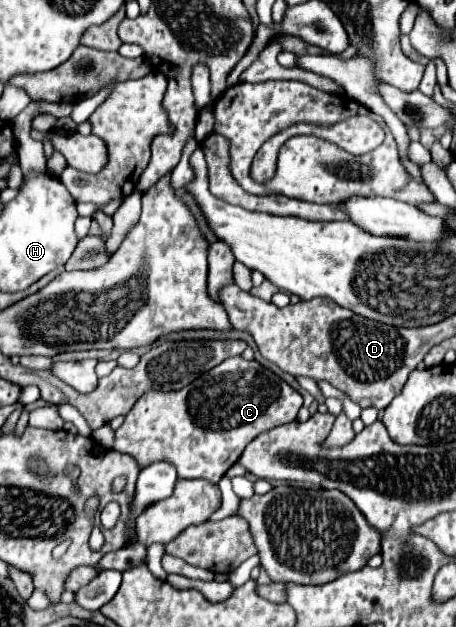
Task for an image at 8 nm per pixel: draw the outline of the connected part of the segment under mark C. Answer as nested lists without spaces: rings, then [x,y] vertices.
[[[234,356],[214,366],[210,372],[202,374],[198,380],[182,390],[148,390],[146,394],[142,394],[130,414],[126,414],[124,424],[114,432],[112,450],[132,456],[138,462],[140,470],[154,462],[168,462],[174,464],[174,468],[178,470],[178,478],[182,480],[204,478],[212,484],[218,484],[226,470],[236,464],[248,442],[252,442],[264,430],[268,432],[276,426],[294,422],[300,406],[302,396],[284,380],[280,380],[272,370],[264,368],[256,360],[244,360],[242,356]]]

